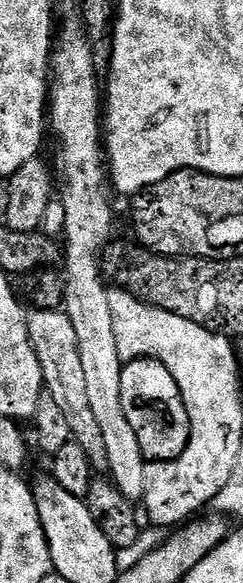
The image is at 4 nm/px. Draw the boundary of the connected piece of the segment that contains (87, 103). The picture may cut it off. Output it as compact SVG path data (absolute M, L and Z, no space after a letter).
M78 18L67 19L64 21L63 28L61 28L60 31L58 28L57 38L54 40L53 50L51 52L50 70L53 72L53 74L50 76L50 79L49 79L49 131L50 131L50 134L51 134L51 131L53 134L55 134L55 139L57 142L59 142L59 171L58 171L58 167L57 167L57 175L58 175L58 178L59 178L59 175L61 178L63 178L63 235L65 238L67 238L67 247L66 247L66 243L65 243L65 263L66 263L66 259L67 259L67 271L65 270L65 310L66 310L67 316L69 317L69 321L73 321L73 330L75 330L75 332L77 333L77 349L81 349L81 366L83 368L83 372L85 372L85 386L87 387L87 391L88 391L89 405L92 406L92 408L93 408L93 417L97 417L97 425L101 429L101 437L105 441L105 451L107 453L107 466L106 466L106 468L109 470L109 478L110 478L112 483L115 483L117 485L117 489L121 489L121 493L123 494L124 497L126 497L126 499L129 499L132 501L139 501L139 500L142 500L143 494L145 493L145 469L147 468L148 460L144 459L144 457L143 457L143 450L141 449L141 441L137 441L137 433L133 433L133 425L129 425L129 421L125 417L125 409L121 409L121 373L123 372L125 362L124 362L124 359L122 359L122 357L119 356L119 354L117 353L117 337L113 333L113 309L109 309L109 287L108 287L108 284L104 280L103 273L101 270L101 256L103 253L103 249L104 249L104 247L107 246L109 240L112 238L112 235L111 235L111 203L109 200L107 200L107 191L109 192L109 175L108 175L108 172L105 170L105 143L104 143L104 140L101 138L101 79L100 79L100 76L97 74L96 69L95 69L95 55L93 54L93 52L91 52L91 41L90 41L90 39L88 39L86 30L85 30L82 22L80 22L80 20Z

